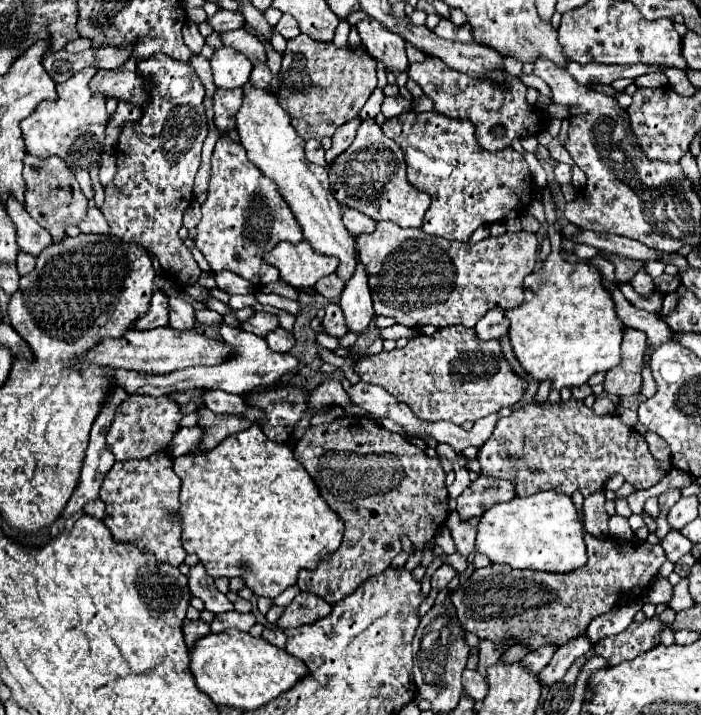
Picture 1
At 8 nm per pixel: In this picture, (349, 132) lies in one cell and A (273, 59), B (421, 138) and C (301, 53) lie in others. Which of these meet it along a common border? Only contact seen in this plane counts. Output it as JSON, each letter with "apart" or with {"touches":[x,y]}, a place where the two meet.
{"A":"apart","B":"apart","C":{"touches":[343,124]}}

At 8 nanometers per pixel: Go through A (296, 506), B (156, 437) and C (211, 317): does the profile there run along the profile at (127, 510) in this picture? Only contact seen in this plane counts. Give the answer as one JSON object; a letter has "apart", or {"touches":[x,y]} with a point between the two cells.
{"A":{"touches":[180,481]},"B":{"touches":[142,458]},"C":"apart"}

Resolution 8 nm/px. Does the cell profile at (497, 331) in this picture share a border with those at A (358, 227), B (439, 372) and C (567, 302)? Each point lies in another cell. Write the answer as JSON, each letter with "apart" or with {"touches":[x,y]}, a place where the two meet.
{"A":"apart","B":{"touches":[480,338]},"C":{"touches":[508,322]}}

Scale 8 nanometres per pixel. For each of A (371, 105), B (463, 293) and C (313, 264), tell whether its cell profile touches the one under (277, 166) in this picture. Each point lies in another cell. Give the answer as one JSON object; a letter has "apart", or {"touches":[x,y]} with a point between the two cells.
{"A":"apart","B":{"touches":[357,249]},"C":{"touches":[322,254]}}

